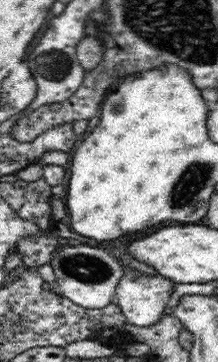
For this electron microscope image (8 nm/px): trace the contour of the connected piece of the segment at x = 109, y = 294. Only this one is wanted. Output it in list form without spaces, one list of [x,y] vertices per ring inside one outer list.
[[[80,243],[76,247],[65,247],[50,261],[55,271],[61,295],[84,309],[105,309],[114,303],[117,285],[124,277],[123,266],[118,259],[102,250]]]

